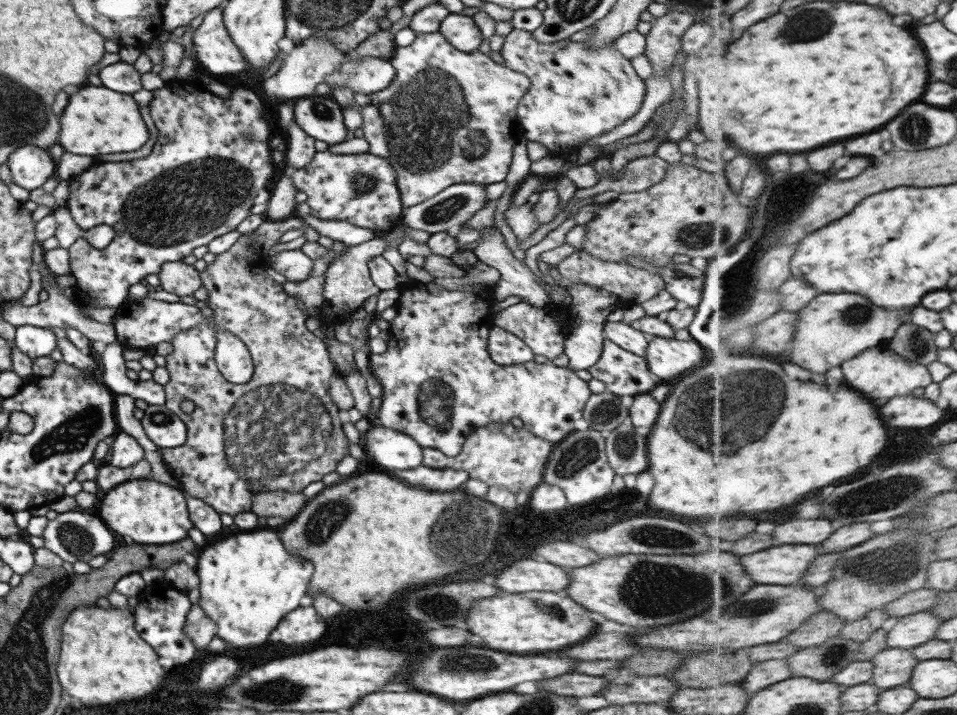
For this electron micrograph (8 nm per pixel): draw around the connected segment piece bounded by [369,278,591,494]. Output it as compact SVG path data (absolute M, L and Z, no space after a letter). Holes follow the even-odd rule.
M466 278L466 282L462 282L461 287L455 290L446 290L442 286L436 285L434 280L428 284L424 284L422 281L407 280L404 285L400 286L399 293L400 296L394 305L397 310L396 318L390 322L387 349L382 354L369 354L369 370L380 381L383 388L378 424L411 436L422 448L440 450L440 452L452 458L450 466L453 469L465 470L469 478L482 480L489 487L498 485L516 494L522 489L532 492L535 486L543 482L543 472L554 446L572 433L574 422L583 417L585 404L591 395L588 383L580 379L572 369L556 366L550 360L541 364L533 360L508 366L496 364L491 359L487 349L488 335L490 334L488 331L495 326L494 316L492 315L494 302L492 288L488 288L482 283L474 284L474 282L470 282L470 278ZM512 418L523 420L525 427L522 429L514 427L510 422Z

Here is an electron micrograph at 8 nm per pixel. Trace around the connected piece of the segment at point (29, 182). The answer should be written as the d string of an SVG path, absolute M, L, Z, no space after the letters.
M34 145L21 146L11 152L7 164L12 172L12 183L27 191L41 188L57 170L48 150Z

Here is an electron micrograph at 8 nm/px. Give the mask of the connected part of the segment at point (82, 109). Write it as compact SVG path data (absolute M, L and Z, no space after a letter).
M88 86L72 94L60 124L60 146L66 152L80 156L134 152L140 150L150 136L134 98L128 94L114 94L114 90L102 86Z

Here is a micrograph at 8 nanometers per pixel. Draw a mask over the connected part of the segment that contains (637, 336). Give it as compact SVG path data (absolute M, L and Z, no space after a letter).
M607 322L603 327L604 337L632 354L644 356L650 337L622 322Z

